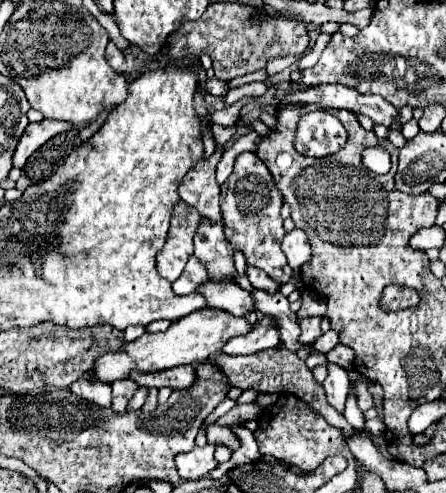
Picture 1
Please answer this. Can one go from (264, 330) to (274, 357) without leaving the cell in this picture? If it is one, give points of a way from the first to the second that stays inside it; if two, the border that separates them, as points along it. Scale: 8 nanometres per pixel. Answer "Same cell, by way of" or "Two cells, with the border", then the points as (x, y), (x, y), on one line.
Two cells, with the border (222, 353), (233, 356), (251, 355), (255, 354), (255, 352), (258, 351), (268, 350), (269, 348), (278, 348), (280, 345), (282, 345)

